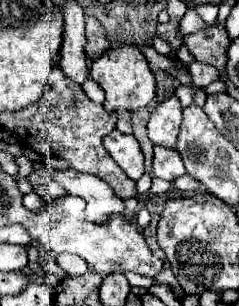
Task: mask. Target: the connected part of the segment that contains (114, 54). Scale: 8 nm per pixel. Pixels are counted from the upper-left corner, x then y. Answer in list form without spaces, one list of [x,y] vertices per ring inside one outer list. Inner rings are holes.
[[[124,45],[124,47],[116,47],[116,49],[108,49],[100,55],[100,59],[94,59],[90,65],[90,77],[104,89],[106,99],[102,103],[102,107],[106,109],[106,113],[116,113],[116,111],[136,111],[146,107],[156,91],[156,81],[154,75],[144,59],[144,55],[132,47],[132,45]]]

